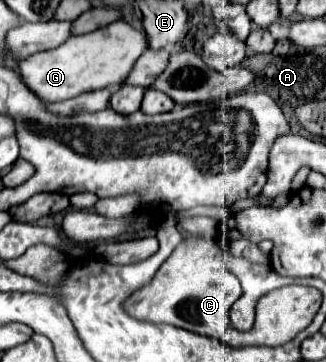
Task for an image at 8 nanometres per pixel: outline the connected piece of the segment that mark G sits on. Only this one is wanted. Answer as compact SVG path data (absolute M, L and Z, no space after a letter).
M118 20L90 34L70 36L62 46L54 50L32 54L30 58L18 62L18 72L26 88L34 92L42 102L62 102L90 90L120 86L146 48L146 34L134 30L124 20Z

